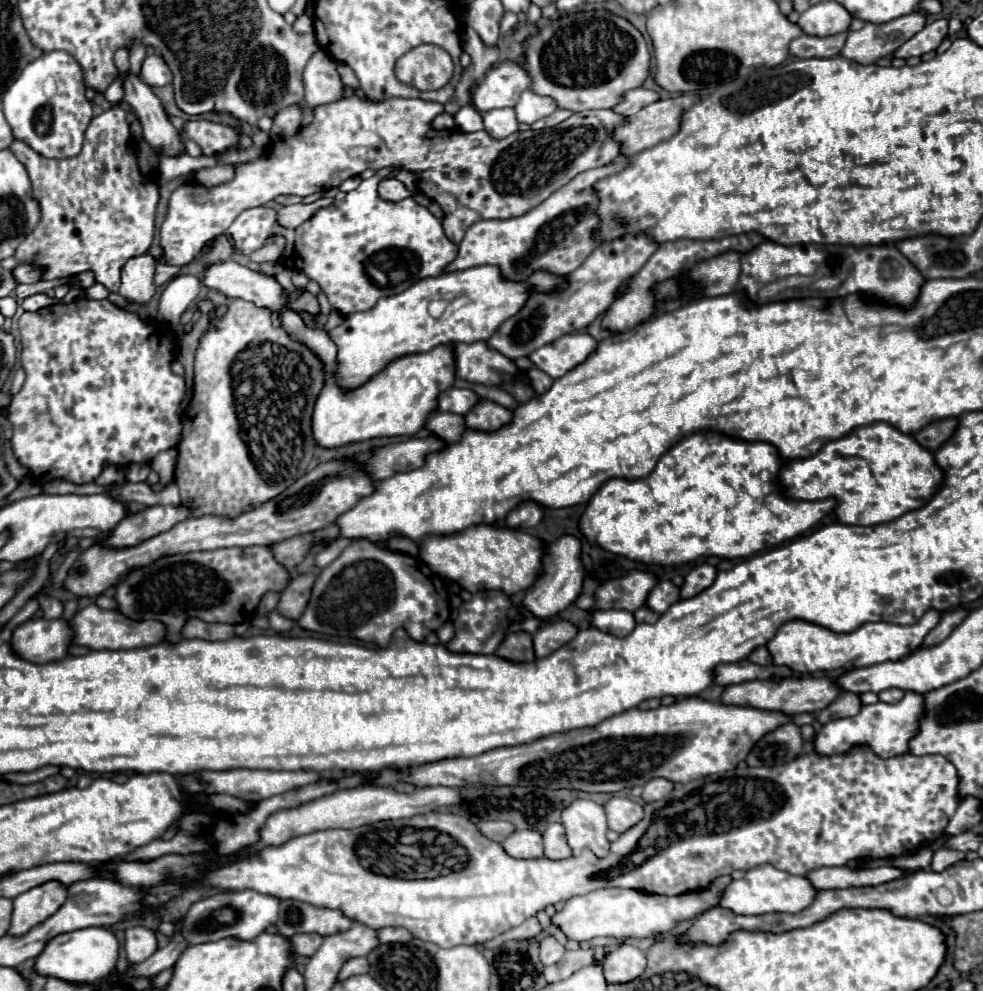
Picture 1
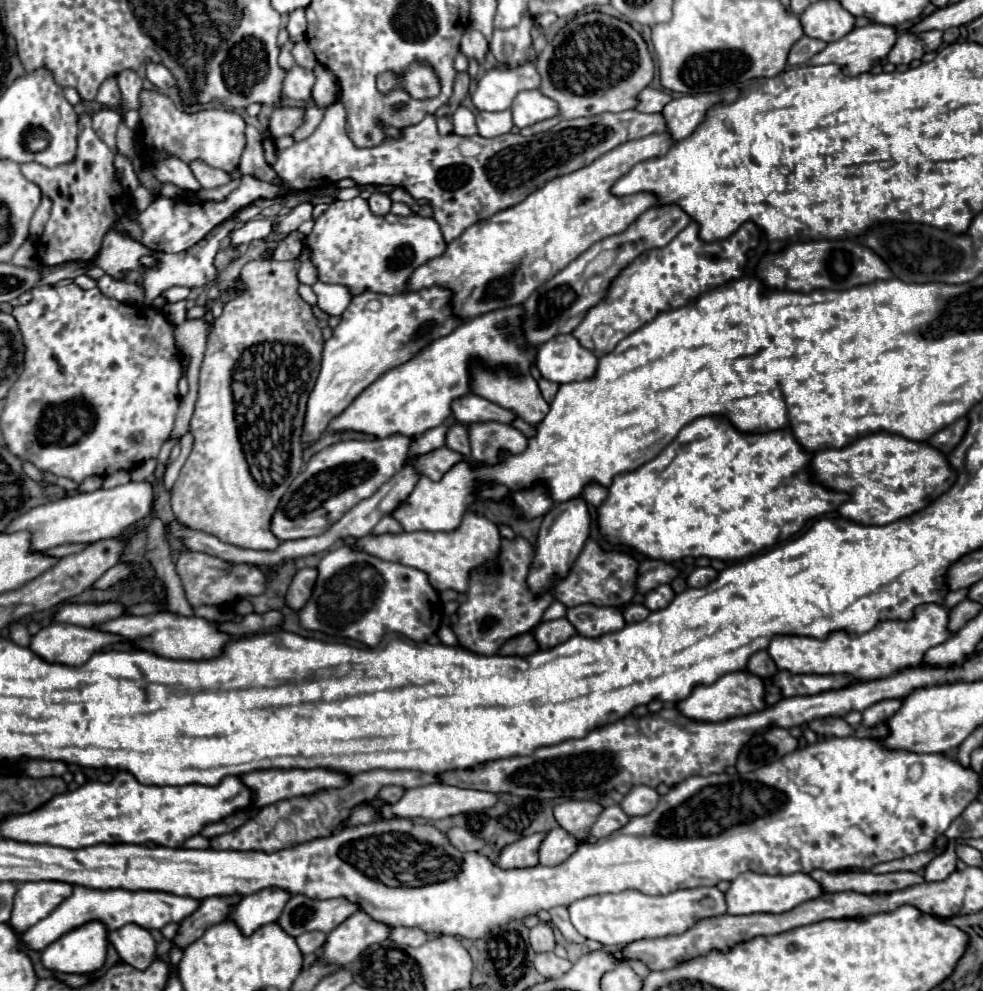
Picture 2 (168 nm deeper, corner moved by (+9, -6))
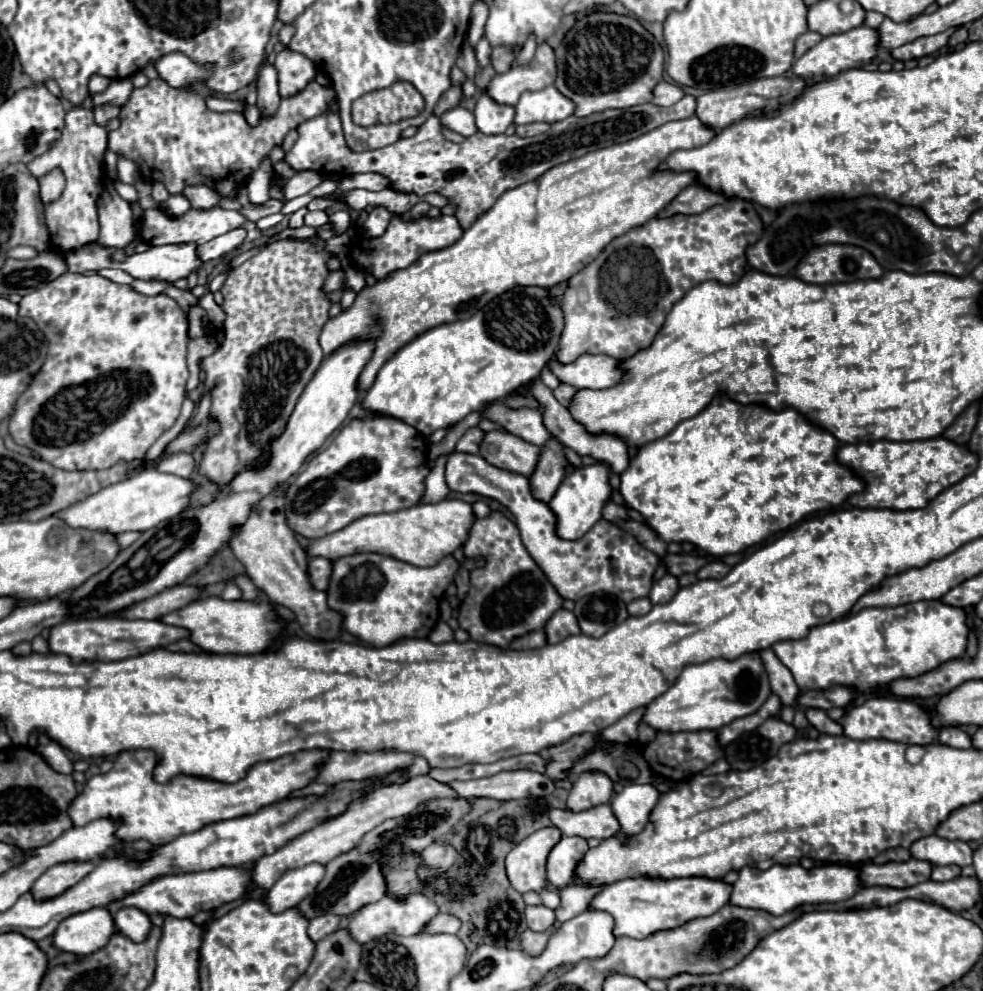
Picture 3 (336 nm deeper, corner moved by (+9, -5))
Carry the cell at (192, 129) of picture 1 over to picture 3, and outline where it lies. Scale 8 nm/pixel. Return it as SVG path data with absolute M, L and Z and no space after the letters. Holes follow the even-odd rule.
M154 79L146 87L134 89L128 101L120 107L120 127L108 133L108 149L116 155L124 155L126 159L134 161L146 181L162 183L170 191L170 195L182 193L188 185L212 183L205 185L216 190L221 197L232 197L239 186L245 184L244 181L250 177L250 173L258 169L260 161L270 153L270 149L274 145L282 145L282 139L290 129L324 111L338 111L338 99L330 85L324 87L316 79L312 79L302 91L298 91L298 95L282 99L278 111L272 117L262 117L256 127L250 127L242 113L214 113L206 107L204 99L198 93L186 87L170 87L164 79Z

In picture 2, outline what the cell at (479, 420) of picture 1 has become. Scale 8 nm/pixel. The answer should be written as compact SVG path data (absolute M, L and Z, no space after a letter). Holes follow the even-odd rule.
M502 422L468 424L468 438L472 446L472 460L486 464L496 464L500 450L518 454L528 444L526 436L520 430Z

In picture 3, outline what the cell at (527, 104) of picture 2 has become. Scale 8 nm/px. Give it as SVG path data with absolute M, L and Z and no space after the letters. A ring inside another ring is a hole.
M554 85L540 91L524 91L516 105L516 125L544 121L556 123L574 113L574 103L566 99Z

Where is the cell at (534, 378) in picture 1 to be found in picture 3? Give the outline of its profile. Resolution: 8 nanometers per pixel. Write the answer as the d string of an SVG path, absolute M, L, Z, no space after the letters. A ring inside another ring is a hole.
M562 383L562 385L554 391L554 397L556 397L564 407L568 407L568 405L572 403L572 397L574 397L576 393L578 393L578 389L576 389L576 387Z

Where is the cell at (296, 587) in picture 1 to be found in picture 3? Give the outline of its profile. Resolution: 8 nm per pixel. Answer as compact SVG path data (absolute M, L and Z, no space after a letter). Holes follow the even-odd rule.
M314 557L308 563L308 575L310 581L316 589L326 589L330 583L330 575L332 575L332 561L324 559L324 557Z

